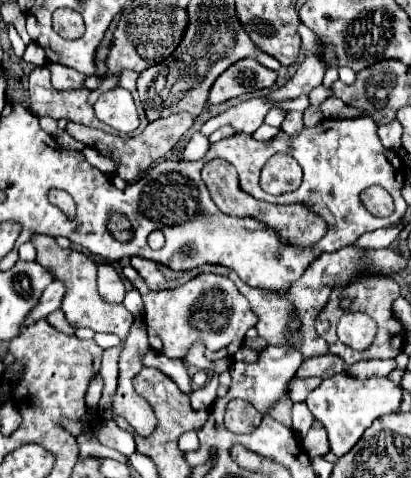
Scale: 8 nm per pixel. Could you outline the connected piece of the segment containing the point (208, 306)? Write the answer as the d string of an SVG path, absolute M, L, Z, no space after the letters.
M125 266L121 274L139 290L143 298L143 322L151 348L165 354L167 358L183 360L195 342L201 342L209 352L219 352L231 346L231 342L241 342L245 338L245 332L257 324L257 316L251 312L249 302L227 276L199 274L187 284L173 290L153 292L147 288L135 268Z

